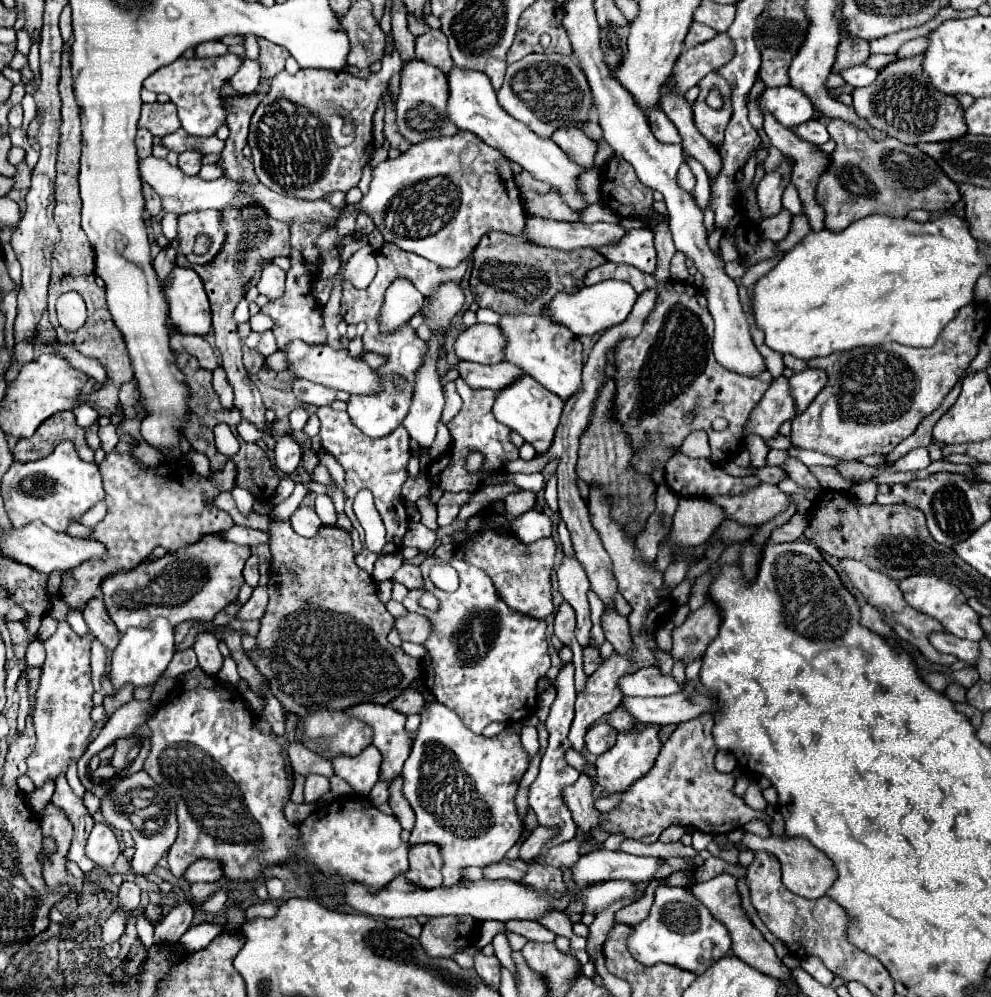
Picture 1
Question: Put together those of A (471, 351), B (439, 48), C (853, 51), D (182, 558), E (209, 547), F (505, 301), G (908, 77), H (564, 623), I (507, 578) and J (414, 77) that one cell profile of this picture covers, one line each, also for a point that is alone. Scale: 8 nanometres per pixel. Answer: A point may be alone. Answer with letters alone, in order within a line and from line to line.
A
B
C
D E
F
G
H
I
J

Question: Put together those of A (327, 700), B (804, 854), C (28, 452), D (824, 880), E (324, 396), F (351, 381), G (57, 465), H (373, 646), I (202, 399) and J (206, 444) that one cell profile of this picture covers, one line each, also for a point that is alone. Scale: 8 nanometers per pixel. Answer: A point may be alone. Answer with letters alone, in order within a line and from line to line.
A H
B D
C
E
F
G
I J

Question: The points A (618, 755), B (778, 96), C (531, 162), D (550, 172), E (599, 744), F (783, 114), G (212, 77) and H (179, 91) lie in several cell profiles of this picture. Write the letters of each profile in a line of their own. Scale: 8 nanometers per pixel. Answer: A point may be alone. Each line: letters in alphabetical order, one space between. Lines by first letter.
A
B F
C D
E
G H

